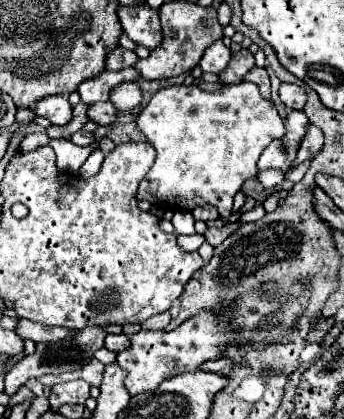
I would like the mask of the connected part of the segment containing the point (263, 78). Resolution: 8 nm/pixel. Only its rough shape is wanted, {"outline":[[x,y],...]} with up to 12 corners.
{"outline":[[254,66],[244,80],[254,82],[270,98],[270,80],[264,68]]}

